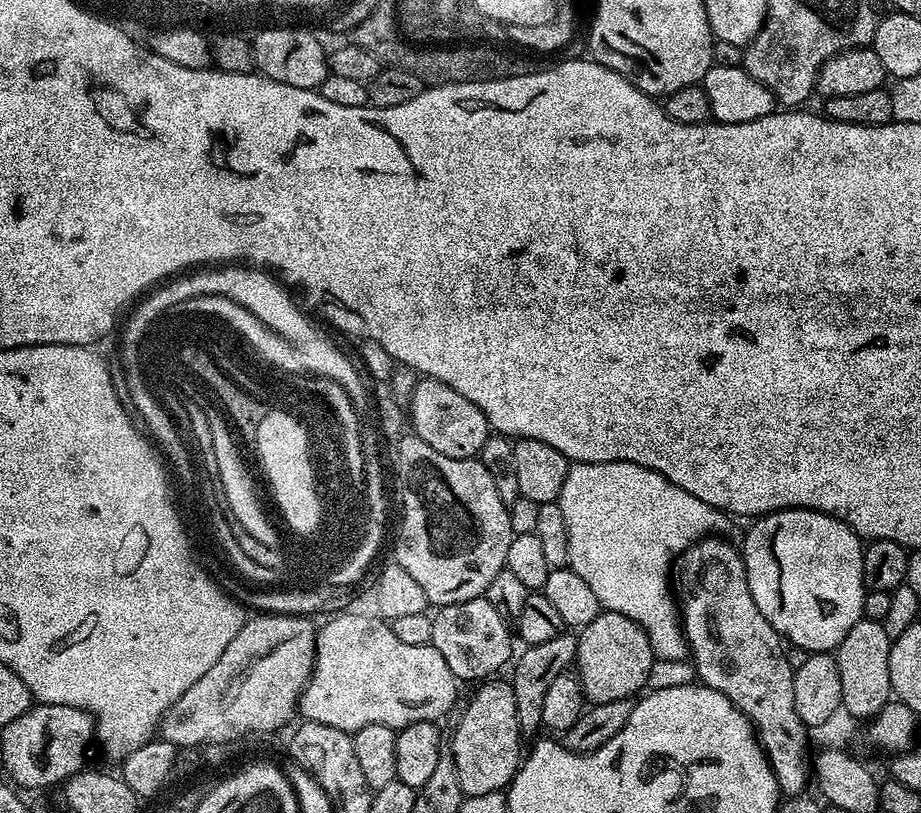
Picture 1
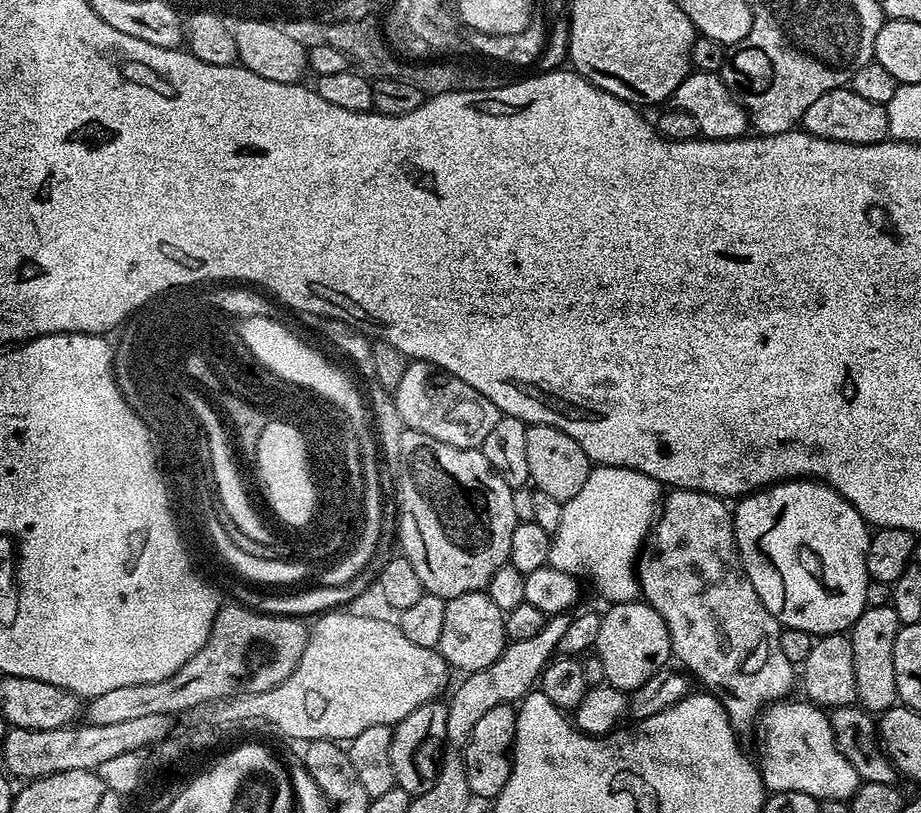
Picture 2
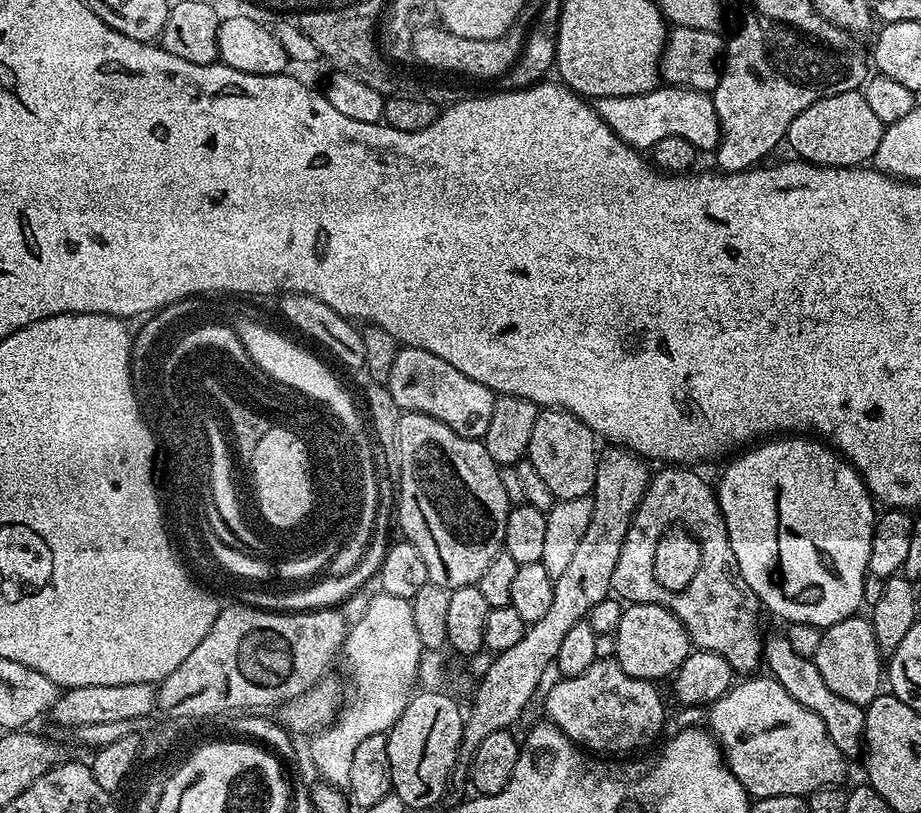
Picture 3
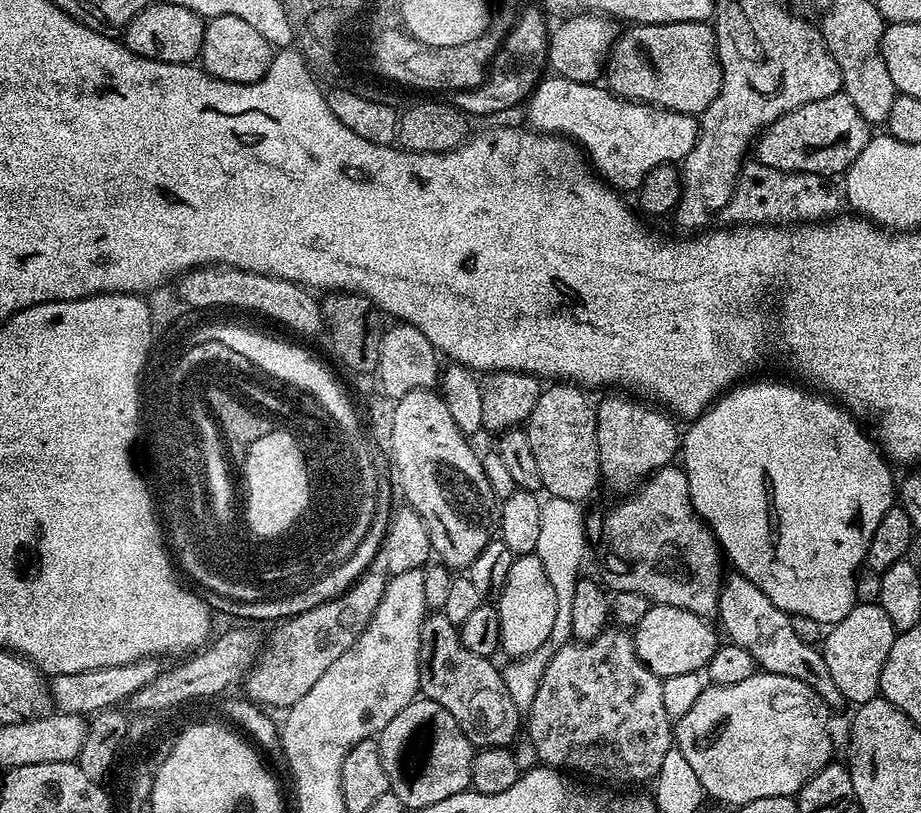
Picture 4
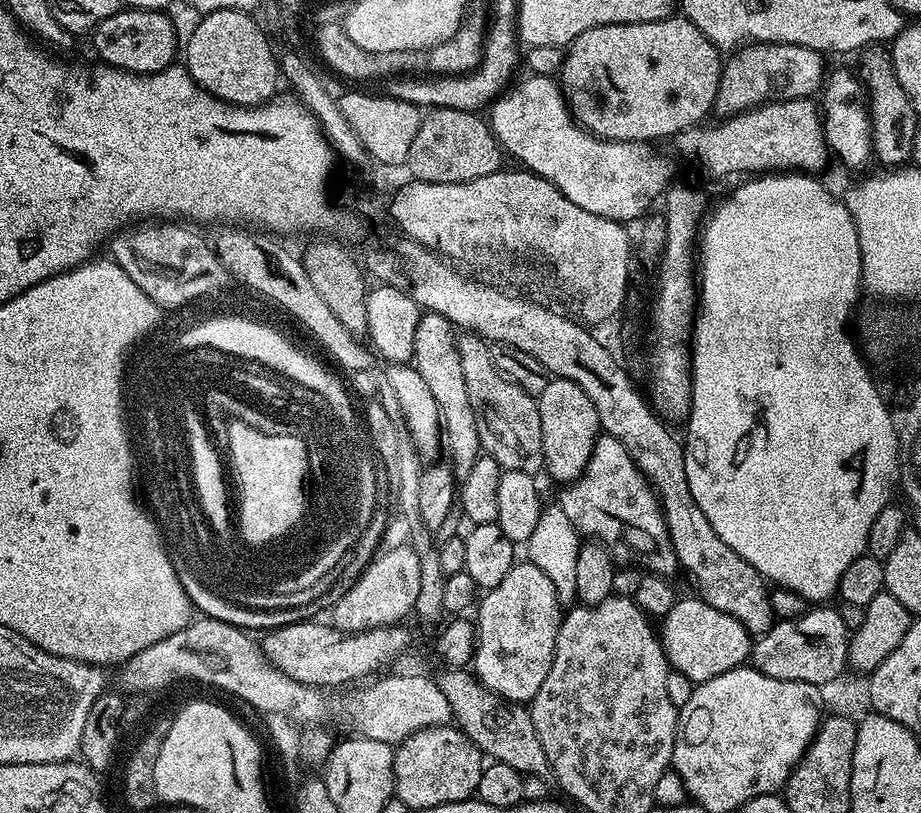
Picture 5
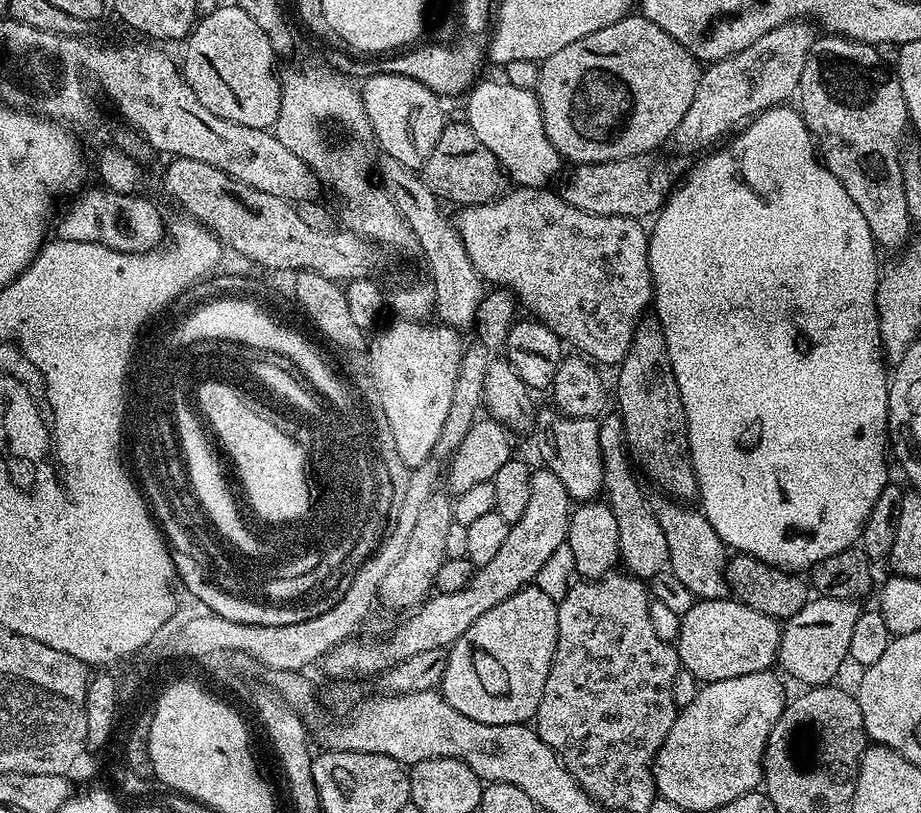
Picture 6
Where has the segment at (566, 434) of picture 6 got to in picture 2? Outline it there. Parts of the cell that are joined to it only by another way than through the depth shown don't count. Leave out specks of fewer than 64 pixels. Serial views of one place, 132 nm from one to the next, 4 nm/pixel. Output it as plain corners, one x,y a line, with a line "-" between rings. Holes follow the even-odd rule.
685,488
669,491
663,497
662,507
658,512
658,519
655,521
654,531
650,536
650,543
641,551
638,557
636,574
640,585
640,596
651,608
658,610
658,614
662,614
662,618
666,622
666,630
670,634
670,642
672,643
672,655
677,661
680,659
681,665
679,664
679,667
687,670
693,677
696,675
705,684
701,685
720,701
720,705
726,710
728,721
732,723
732,729
740,734
743,733
743,728
749,727
748,729
751,729
753,727
754,721
768,705
775,704
777,700
783,700
793,695
792,683
795,680
797,683
798,672
794,665
782,655
782,642
780,641
782,625
772,617
770,610
766,610
766,606
762,606
762,598
758,598
754,586
749,582
748,575
743,570
740,563
740,552
736,548
734,516
730,508
727,508
724,504
727,503
721,497
711,496
705,492
695,492

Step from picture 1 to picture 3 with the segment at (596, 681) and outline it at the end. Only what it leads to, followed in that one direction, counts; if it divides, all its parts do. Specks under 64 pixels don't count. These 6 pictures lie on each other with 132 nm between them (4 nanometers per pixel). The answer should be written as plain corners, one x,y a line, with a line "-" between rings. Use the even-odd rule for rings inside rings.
628,604
614,633
616,663
634,678
653,682
671,677
688,657
690,641
682,622
670,610
657,604

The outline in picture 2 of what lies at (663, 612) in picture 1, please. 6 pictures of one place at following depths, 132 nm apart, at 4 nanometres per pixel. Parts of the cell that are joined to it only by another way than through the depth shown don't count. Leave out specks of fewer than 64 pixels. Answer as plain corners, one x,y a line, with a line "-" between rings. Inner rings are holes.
596,466
589,471
582,490
574,498
563,501
562,522
558,530
551,533
552,545
548,555
551,567
586,575
592,584
612,604
625,604
640,596
640,585
636,574
638,557
650,536
650,529
658,516
658,505
662,500
662,485
654,478
629,468
605,468

